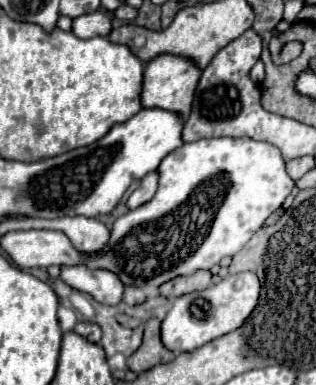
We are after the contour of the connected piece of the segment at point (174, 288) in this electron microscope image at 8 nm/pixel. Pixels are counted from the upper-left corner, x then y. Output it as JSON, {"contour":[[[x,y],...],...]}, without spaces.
{"contour":[[[198,271],[196,275],[188,275],[188,277],[180,277],[180,279],[172,279],[168,283],[164,283],[158,289],[158,295],[166,297],[166,299],[174,299],[186,293],[194,293],[194,291],[202,291],[210,285],[212,281],[212,273],[210,271]]]}

